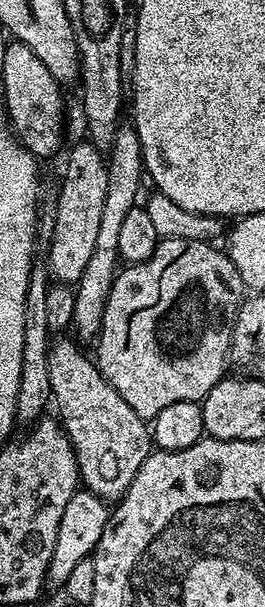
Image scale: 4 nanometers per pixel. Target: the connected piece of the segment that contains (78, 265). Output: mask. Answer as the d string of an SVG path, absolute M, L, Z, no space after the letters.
M91 142L77 144L69 152L69 161L65 164L65 177L61 180L61 189L57 192L57 209L51 212L53 233L47 242L49 260L47 267L50 277L58 284L76 285L83 274L87 261L91 259L91 250L95 250L95 241L99 235L99 218L103 218L103 202L107 195L107 160L102 149Z

